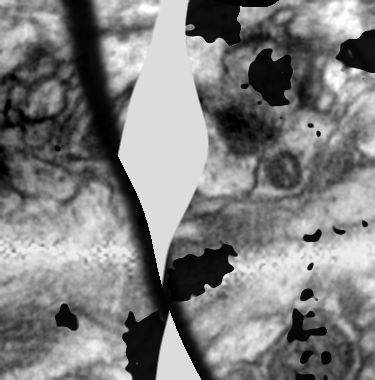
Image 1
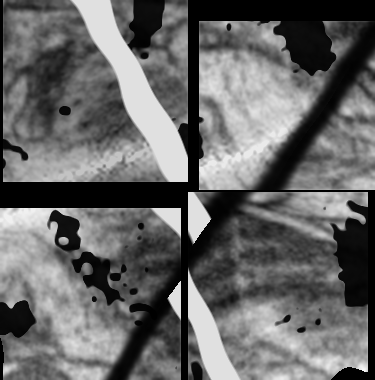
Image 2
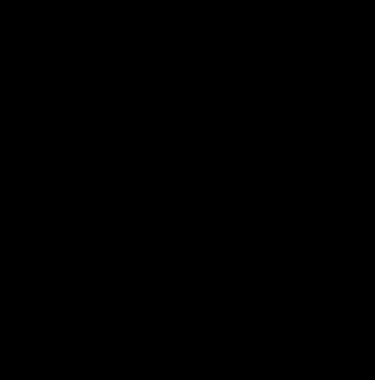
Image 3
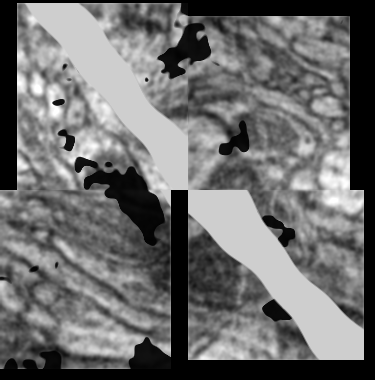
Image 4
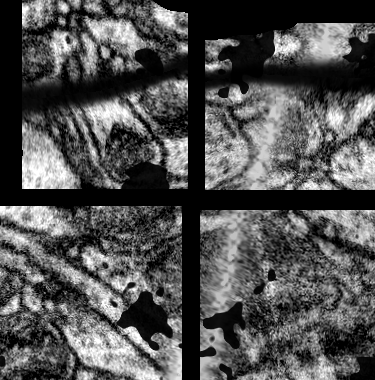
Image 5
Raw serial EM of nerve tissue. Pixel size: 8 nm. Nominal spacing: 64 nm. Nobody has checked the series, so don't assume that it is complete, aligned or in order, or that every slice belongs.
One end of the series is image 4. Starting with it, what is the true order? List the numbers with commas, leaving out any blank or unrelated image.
4, 5, 1, 2

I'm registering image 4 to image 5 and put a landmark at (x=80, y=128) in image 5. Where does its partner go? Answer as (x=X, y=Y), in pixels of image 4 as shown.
(x=62, y=174)

